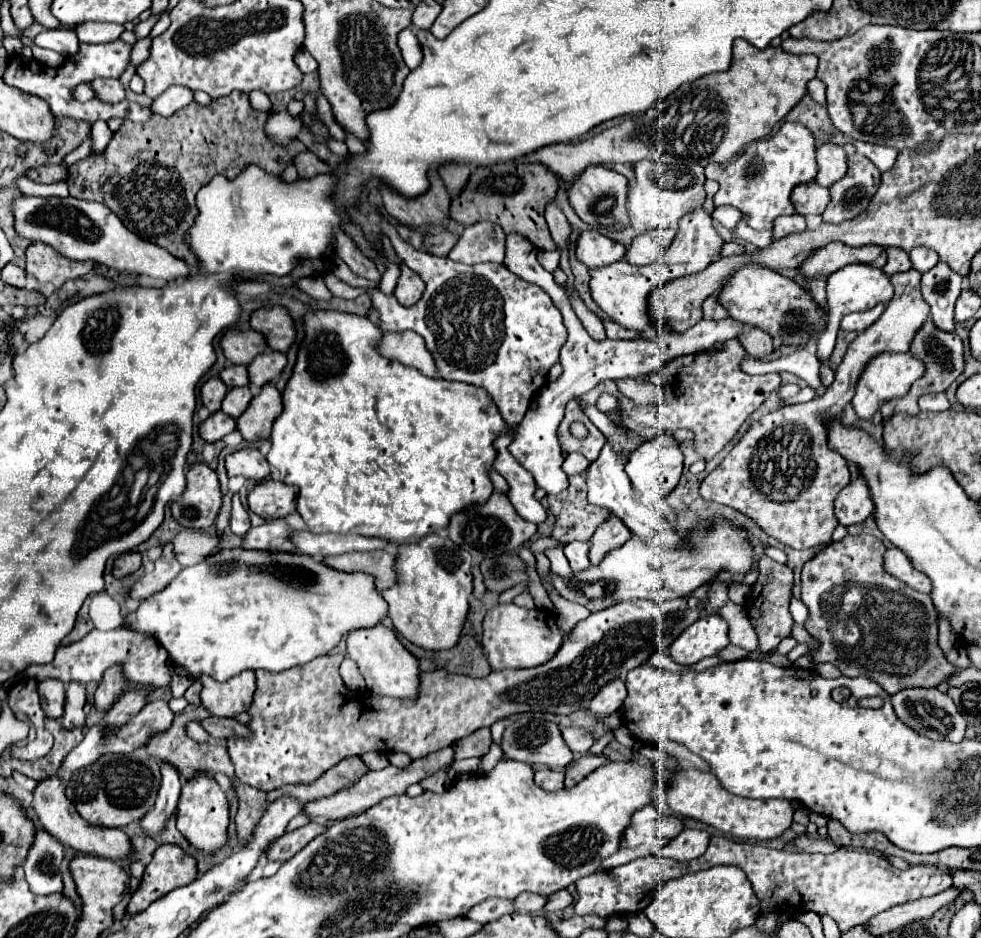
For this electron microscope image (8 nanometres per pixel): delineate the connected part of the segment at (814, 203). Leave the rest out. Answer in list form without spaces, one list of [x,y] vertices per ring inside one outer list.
[[[815,181],[797,185],[791,191],[791,203],[799,215],[821,215],[829,203],[829,189]]]

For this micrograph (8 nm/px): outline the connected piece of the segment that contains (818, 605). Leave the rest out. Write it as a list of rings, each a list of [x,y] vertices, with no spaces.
[[[847,535],[843,541],[823,547],[803,565],[801,601],[811,613],[805,629],[819,641],[815,665],[827,661],[839,667],[839,671],[847,677],[865,675],[877,681],[889,695],[907,687],[937,687],[959,671],[955,665],[949,665],[945,653],[937,645],[937,609],[931,595],[911,589],[885,571],[885,551],[887,547],[873,535]]]

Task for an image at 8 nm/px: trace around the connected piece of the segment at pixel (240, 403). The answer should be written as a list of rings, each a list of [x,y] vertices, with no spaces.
[[[233,387],[233,389],[229,389],[221,409],[223,409],[223,413],[227,413],[227,415],[237,419],[249,407],[251,399],[253,399],[253,393],[251,393],[249,387]]]

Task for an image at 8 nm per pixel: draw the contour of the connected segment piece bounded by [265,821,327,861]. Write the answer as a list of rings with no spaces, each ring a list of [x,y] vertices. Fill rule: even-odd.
[[[311,821],[309,825],[295,829],[295,831],[287,831],[283,837],[275,839],[267,849],[265,849],[265,857],[269,861],[287,861],[291,859],[295,853],[299,853],[309,841],[313,841],[317,835],[321,835],[327,827],[321,823]]]

